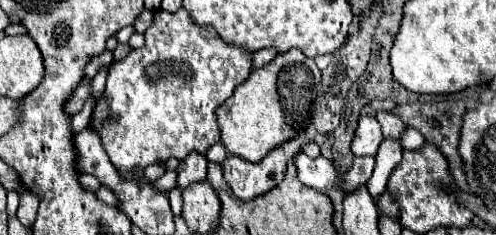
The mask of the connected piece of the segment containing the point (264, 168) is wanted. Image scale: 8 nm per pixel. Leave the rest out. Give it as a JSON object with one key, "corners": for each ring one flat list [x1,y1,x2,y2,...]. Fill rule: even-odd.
{"corners":[[305,132,281,144,281,148,273,148,273,152,269,152,269,156,261,160,261,164,249,164,247,160,241,160,237,156,227,156,227,160,223,162,223,176,237,198,253,200,269,192,283,180,287,162,301,150,303,144]]}

